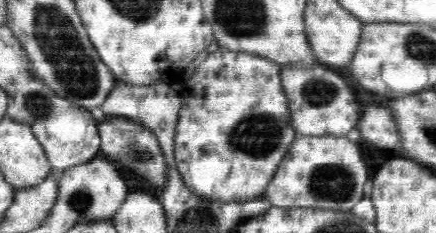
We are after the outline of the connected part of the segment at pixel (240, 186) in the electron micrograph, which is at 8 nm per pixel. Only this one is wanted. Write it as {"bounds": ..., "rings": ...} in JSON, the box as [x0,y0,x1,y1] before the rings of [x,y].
{"bounds":[175,47,297,201],"rings":[[[219,47],[200,63],[190,78],[179,81],[182,104],[176,125],[175,160],[184,184],[193,193],[211,201],[249,201],[261,196],[276,175],[297,136],[281,83],[281,67],[266,57]]]}

